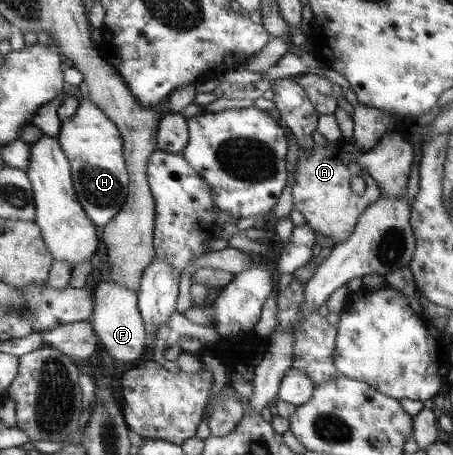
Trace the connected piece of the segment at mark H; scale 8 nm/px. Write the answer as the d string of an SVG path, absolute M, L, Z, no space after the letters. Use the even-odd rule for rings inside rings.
M84 77L77 88L81 94L80 97L76 97L80 101L79 111L74 117L63 123L58 139L63 146L64 152L70 159L73 182L75 183L80 203L82 203L92 223L96 227L103 227L103 225L108 224L108 221L112 220L112 217L115 217L116 212L127 201L127 189L130 187L130 179L127 177L127 165L123 161L123 139L119 135L118 127L115 126L115 123L99 109L95 102L88 99L88 89Z

